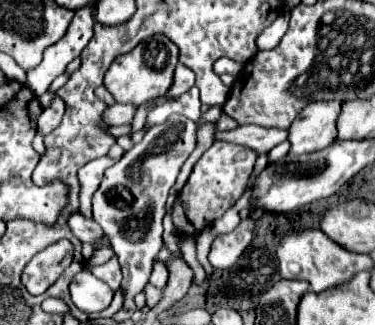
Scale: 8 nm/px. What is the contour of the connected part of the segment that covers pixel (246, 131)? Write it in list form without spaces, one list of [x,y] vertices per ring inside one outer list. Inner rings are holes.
[[[243,125],[233,131],[225,133],[215,133],[215,139],[227,139],[231,143],[245,145],[249,149],[255,149],[255,153],[267,153],[275,145],[287,139],[287,129],[277,129],[277,127],[259,127],[259,125]]]

